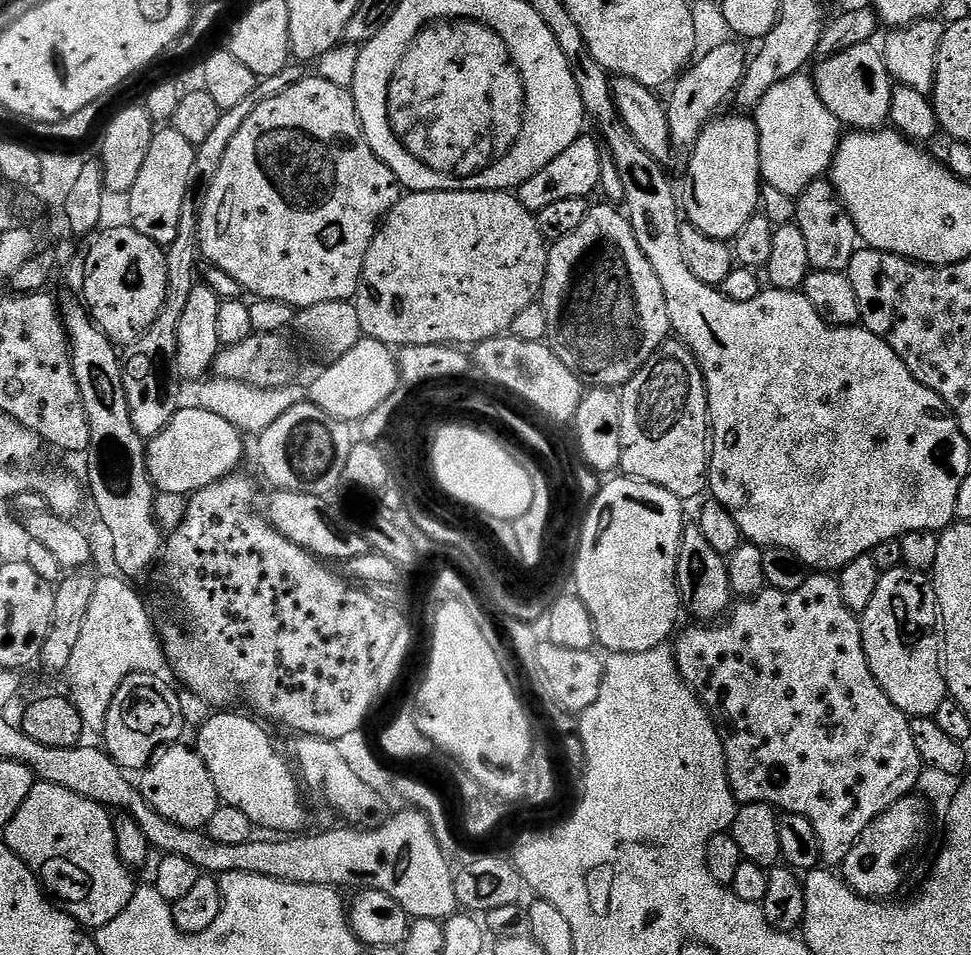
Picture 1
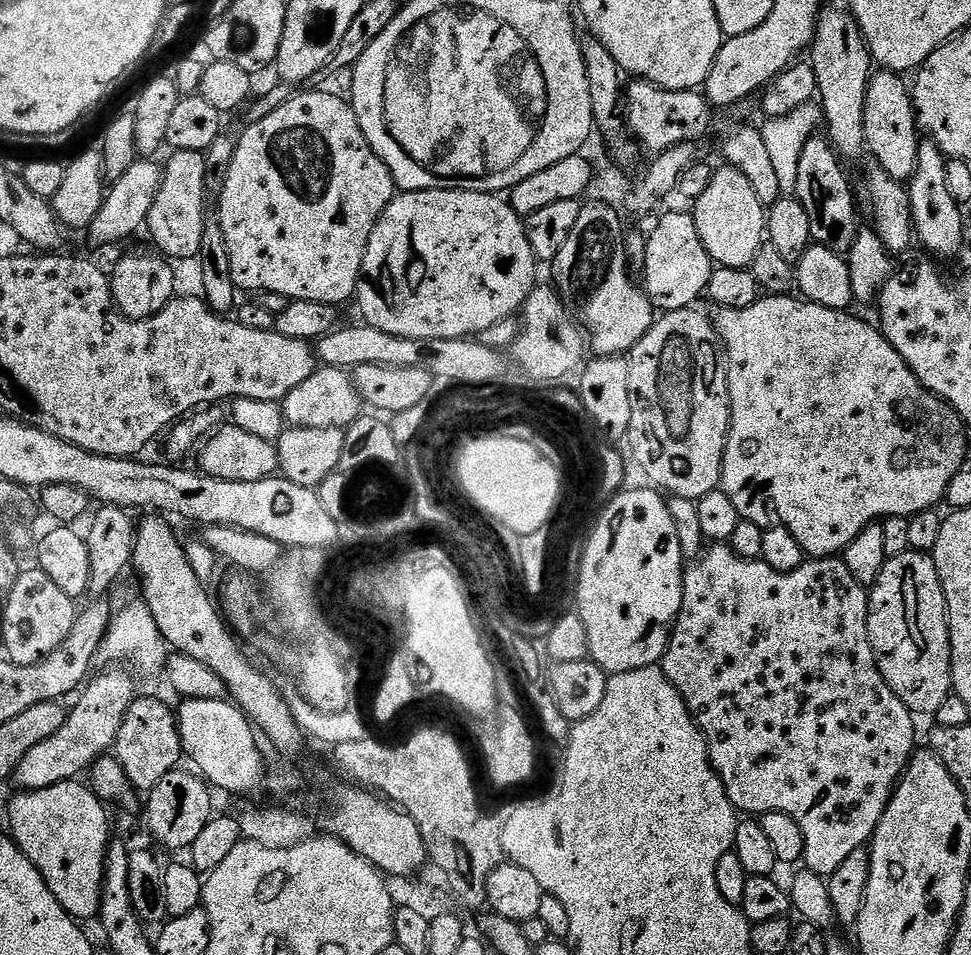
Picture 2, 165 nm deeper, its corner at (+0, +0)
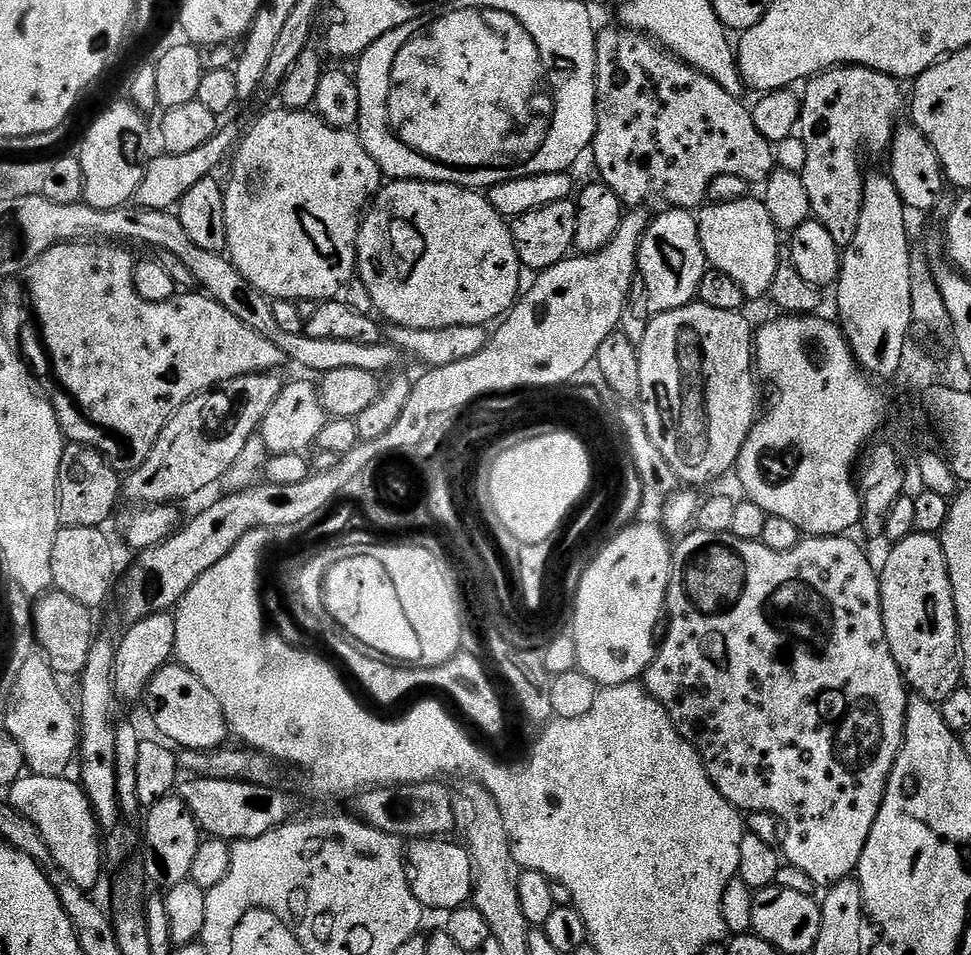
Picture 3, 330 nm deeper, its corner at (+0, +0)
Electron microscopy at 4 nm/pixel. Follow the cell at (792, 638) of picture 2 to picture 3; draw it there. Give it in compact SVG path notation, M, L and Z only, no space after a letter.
M699 530L689 531L675 545L672 554L672 573L670 574L668 603L666 605L666 628L668 624L668 633L665 636L663 633L656 654L652 658L652 665L644 671L642 677L644 689L668 711L668 717L674 722L678 734L682 734L682 738L686 738L686 742L696 745L696 753L700 755L702 762L706 766L706 774L710 774L710 782L714 782L714 786L720 791L722 798L726 798L736 808L739 808L741 813L765 812L766 814L775 816L782 825L783 859L789 865L797 867L798 870L802 870L802 873L806 874L807 877L812 878L816 886L821 886L821 884L824 884L823 886L831 886L840 880L847 880L855 873L857 866L860 865L862 850L866 846L866 838L870 838L870 830L874 830L874 818L878 818L878 810L884 801L888 779L894 770L894 762L898 758L900 747L904 745L904 719L906 718L908 698L910 695L909 689L904 682L904 676L898 670L898 662L894 662L894 654L890 654L890 642L886 642L886 630L882 622L880 578L877 565L872 565L871 558L854 541L848 539L852 538L849 538L847 535L814 536L801 539L800 544L794 546L794 550L782 550L779 552L778 550L769 550L759 540L743 540L737 536L733 536L731 532L710 534L709 532Z

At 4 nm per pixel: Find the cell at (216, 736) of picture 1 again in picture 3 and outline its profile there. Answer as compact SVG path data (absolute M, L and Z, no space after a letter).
M169 662L158 670L158 674L154 674L147 692L142 697L142 704L148 707L148 712L152 715L153 726L165 736L161 737L173 745L181 744L181 749L209 752L212 748L221 747L227 741L224 739L229 739L228 723L222 714L222 706L218 706L218 698L214 698L214 694L210 694L210 690L206 690L206 686L202 686L202 682L198 682L198 678L194 678L194 674L190 674L190 670L186 670L180 664Z

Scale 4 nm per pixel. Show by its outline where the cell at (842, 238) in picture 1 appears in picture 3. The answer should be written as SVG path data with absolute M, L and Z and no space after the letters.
M841 66L830 68L813 76L803 85L798 135L806 146L806 166L803 170L806 195L810 198L812 216L834 237L841 250L854 242L854 230L858 230L858 214L862 214L865 173L860 172L860 147L887 149L897 130L900 111L905 111L906 96L900 93L901 81L869 68Z

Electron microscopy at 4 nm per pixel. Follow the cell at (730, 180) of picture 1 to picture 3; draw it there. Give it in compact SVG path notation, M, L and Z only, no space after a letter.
M749 198L725 204L708 204L699 213L698 223L700 241L709 265L722 270L722 274L730 274L730 278L742 286L745 297L767 297L772 291L774 273L782 259L782 236L774 226L763 199Z

